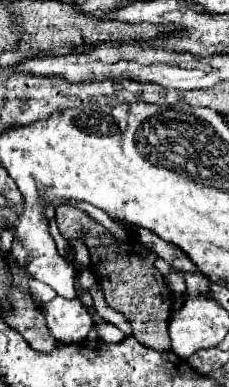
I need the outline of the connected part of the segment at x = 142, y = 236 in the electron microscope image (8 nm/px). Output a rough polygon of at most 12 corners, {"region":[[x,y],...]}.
{"region":[[136,230],[136,238],[154,250],[174,270],[196,272],[196,266],[178,246],[154,232]]}

